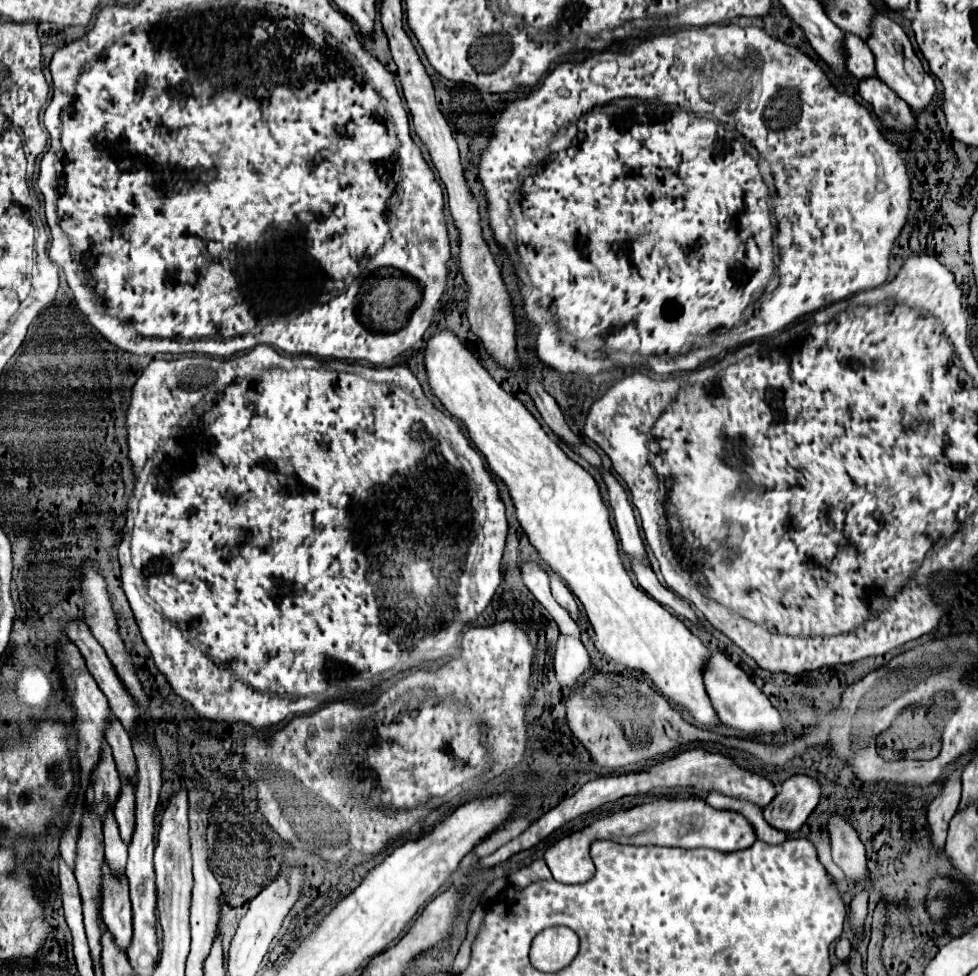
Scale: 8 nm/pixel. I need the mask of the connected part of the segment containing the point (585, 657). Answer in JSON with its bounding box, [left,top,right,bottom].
[554,635,590,691]

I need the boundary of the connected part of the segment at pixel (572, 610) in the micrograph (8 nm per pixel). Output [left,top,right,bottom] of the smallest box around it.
[550,575,578,615]

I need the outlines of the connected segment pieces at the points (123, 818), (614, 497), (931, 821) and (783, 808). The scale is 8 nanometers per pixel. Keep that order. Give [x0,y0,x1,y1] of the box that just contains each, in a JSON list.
[[114,785,136,845],[602,471,646,561],[928,771,960,851],[764,775,820,831]]

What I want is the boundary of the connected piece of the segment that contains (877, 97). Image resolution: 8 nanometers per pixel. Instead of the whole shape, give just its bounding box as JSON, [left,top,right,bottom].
[858,77,914,131]

